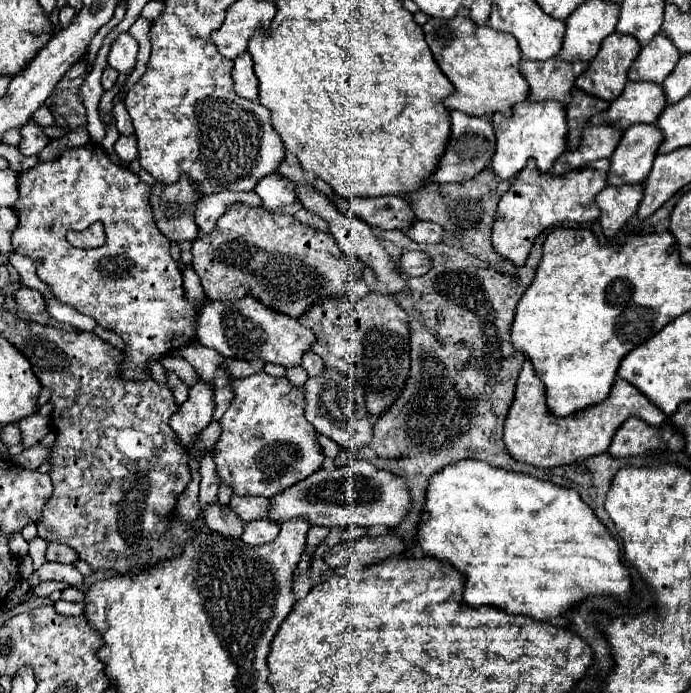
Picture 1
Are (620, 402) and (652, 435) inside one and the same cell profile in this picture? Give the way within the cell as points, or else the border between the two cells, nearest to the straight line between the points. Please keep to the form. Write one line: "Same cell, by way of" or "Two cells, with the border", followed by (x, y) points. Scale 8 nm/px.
Two cells, with the border (608, 451), (612, 438), (618, 431), (618, 428), (632, 416), (642, 419), (651, 425), (662, 425)

